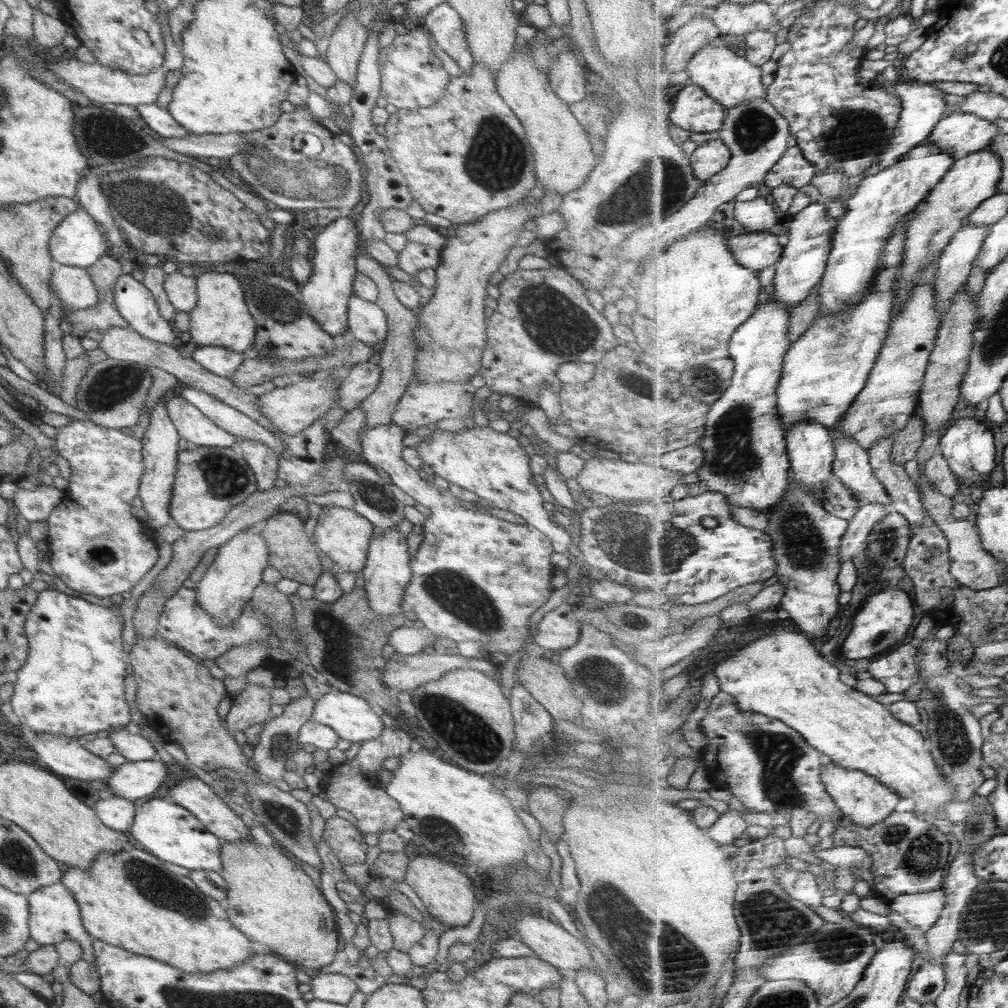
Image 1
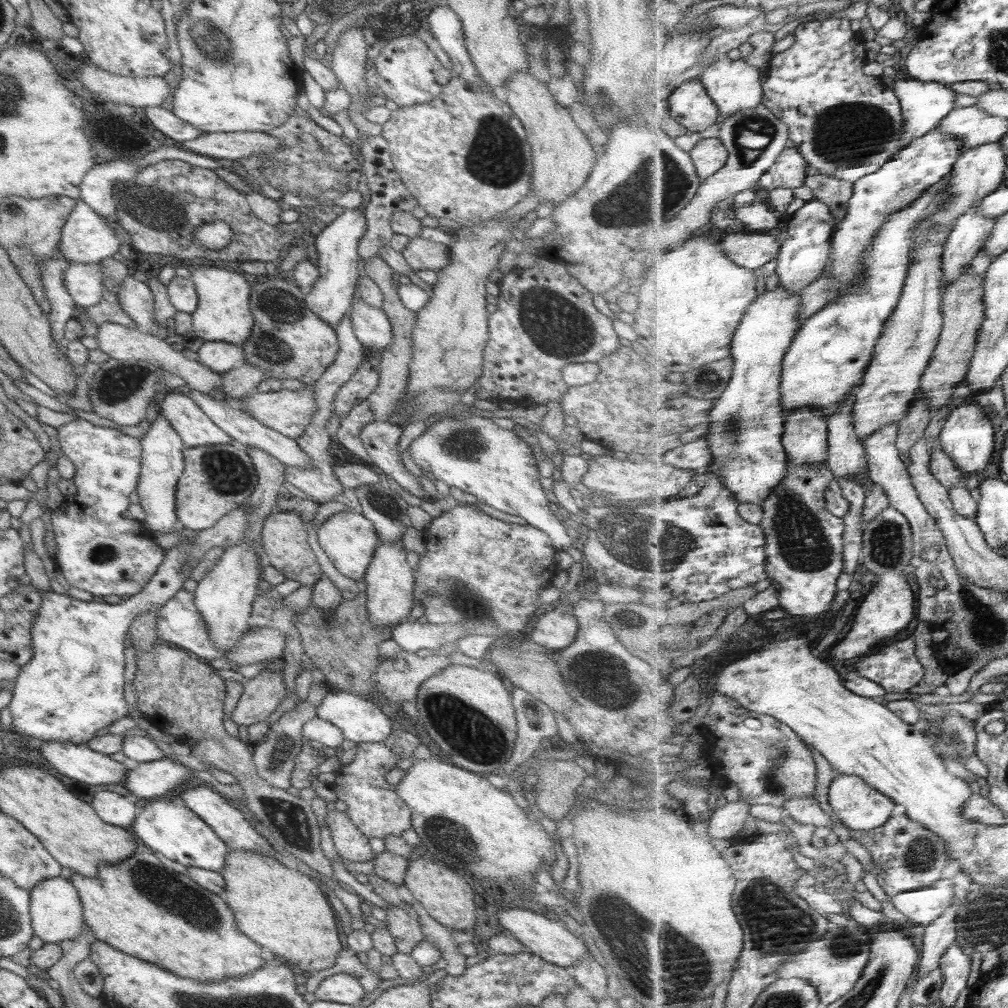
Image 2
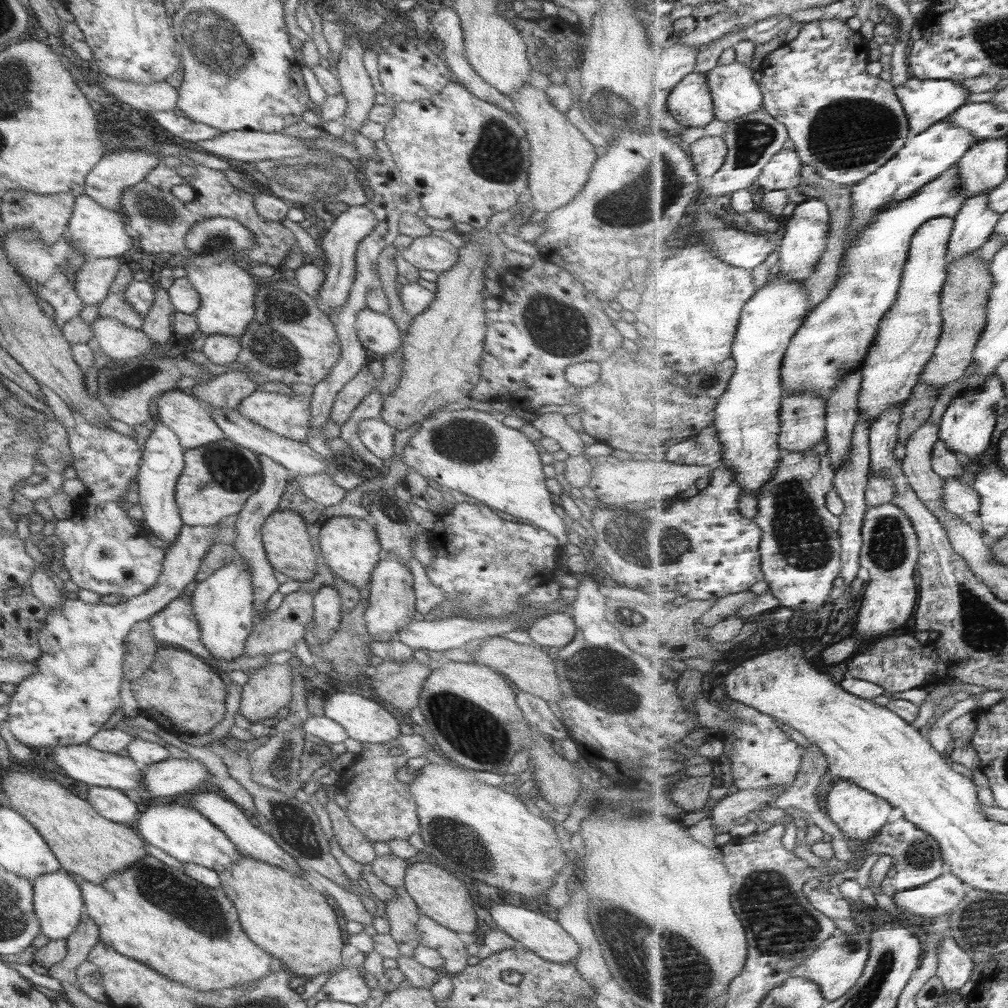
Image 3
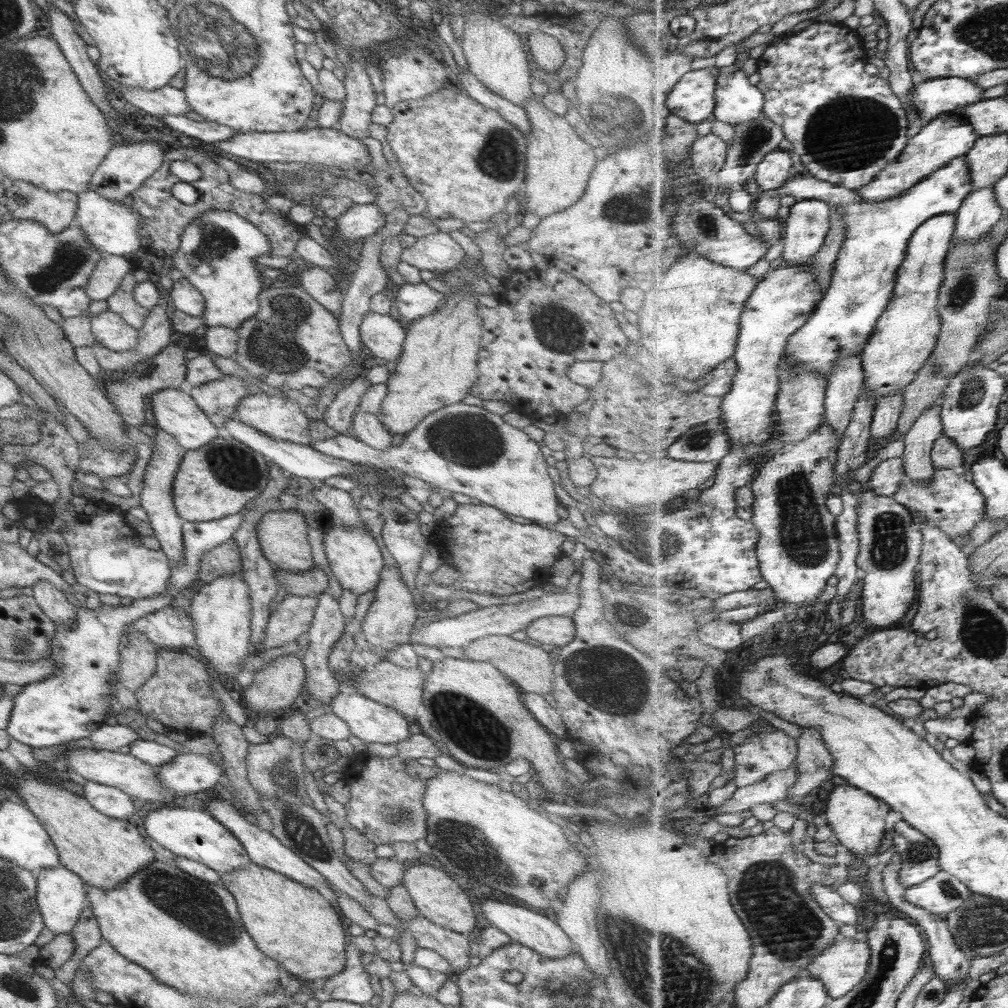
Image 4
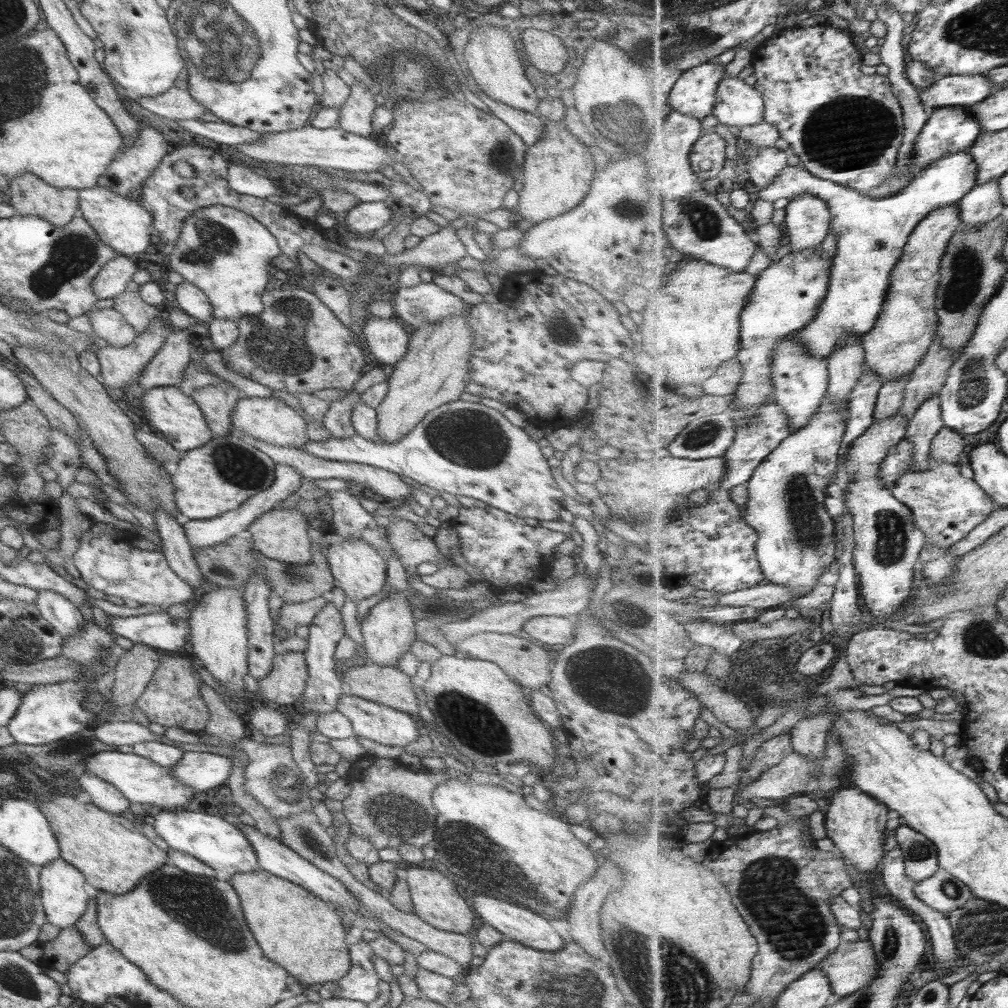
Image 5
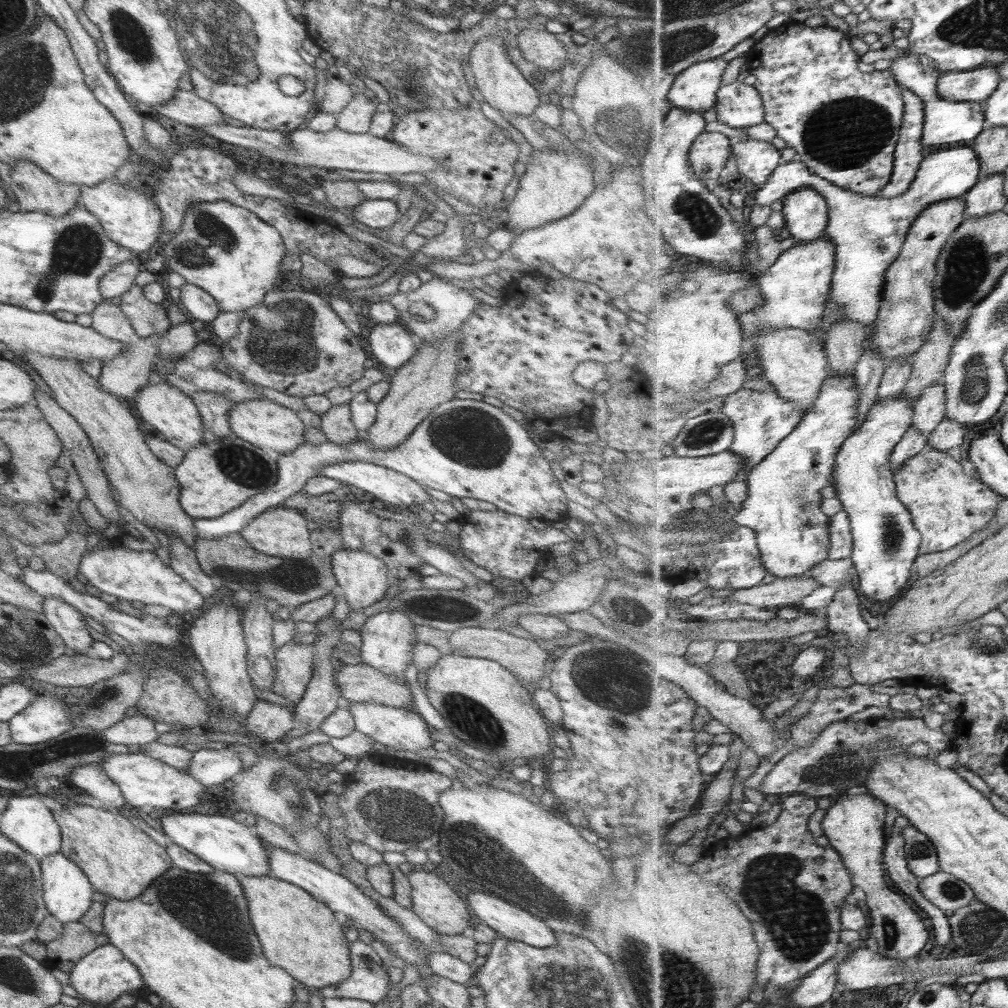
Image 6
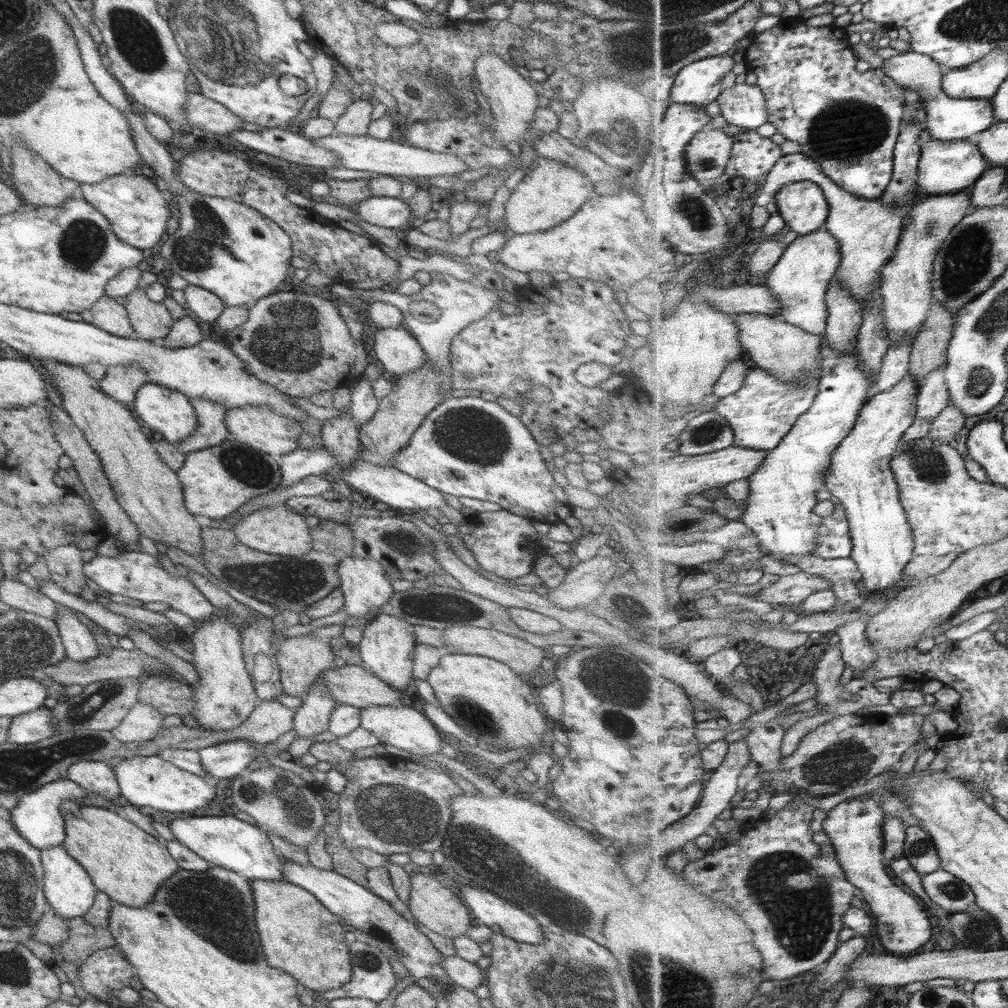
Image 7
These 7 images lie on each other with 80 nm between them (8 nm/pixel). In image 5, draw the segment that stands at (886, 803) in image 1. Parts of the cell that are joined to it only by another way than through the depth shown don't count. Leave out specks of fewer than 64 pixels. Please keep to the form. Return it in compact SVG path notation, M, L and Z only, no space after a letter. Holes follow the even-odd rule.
M857 786L838 790L829 798L829 808L824 819L826 834L837 849L852 861L851 867L864 874L865 881L879 870L885 856L885 830L889 810L888 805Z

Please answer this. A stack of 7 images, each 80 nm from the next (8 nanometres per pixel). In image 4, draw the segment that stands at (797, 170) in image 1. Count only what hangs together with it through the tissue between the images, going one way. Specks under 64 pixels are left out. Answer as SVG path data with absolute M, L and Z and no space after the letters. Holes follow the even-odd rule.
M773 150L771 154L765 156L765 160L757 166L754 180L758 186L764 191L775 190L795 175L793 166L795 166L796 158L794 153L787 150Z

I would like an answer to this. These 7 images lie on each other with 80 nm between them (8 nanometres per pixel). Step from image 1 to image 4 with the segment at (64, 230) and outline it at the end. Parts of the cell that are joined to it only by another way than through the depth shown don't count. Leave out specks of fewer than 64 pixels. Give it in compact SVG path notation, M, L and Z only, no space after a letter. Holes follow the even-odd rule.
M85 190L76 195L76 211L71 225L77 226L81 234L87 238L89 246L93 247L100 254L113 256L123 256L123 254L133 254L139 250L141 240L139 240L139 223L141 215L138 215L126 201L115 202L107 200L96 192Z

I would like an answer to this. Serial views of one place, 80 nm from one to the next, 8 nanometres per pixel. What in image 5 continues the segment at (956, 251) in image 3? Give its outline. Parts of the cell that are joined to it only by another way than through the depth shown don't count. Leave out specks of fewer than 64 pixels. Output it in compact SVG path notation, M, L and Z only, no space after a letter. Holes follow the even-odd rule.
M998 180L979 183L959 202L962 227L979 228L987 222L993 222L999 218L1005 205Z

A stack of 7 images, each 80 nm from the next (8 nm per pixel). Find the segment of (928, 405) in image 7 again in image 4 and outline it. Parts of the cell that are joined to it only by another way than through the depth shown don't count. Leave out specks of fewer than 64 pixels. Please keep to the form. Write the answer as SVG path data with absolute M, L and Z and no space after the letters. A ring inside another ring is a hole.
M939 407L928 408L913 428L900 437L905 444L905 472L920 485L930 485L936 471L932 450L935 441L944 433L941 411Z

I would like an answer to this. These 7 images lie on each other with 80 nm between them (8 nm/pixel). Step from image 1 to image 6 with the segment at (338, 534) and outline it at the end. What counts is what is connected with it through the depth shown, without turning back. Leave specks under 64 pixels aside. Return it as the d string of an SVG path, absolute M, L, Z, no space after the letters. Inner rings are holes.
M342 548L331 554L331 573L334 577L337 591L343 595L343 600L351 611L373 607L383 599L390 577L381 560L371 556L364 549L349 550Z

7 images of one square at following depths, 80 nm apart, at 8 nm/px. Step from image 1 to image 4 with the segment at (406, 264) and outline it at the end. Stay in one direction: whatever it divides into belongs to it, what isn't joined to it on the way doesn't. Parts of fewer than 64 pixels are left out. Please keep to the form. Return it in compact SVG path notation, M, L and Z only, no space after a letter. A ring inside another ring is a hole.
M437 232L417 238L414 245L409 245L400 252L398 262L414 266L419 270L428 270L436 274L449 271L463 260L465 253L449 234Z

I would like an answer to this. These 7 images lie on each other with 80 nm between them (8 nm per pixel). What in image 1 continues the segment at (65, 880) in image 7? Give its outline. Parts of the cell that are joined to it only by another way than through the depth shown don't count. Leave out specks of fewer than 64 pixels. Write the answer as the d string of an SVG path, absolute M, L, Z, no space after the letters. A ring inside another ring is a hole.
M59 881L38 888L27 896L28 931L29 938L35 940L39 945L54 945L61 940L71 940L81 947L81 958L83 961L93 964L92 938L85 932L81 924L79 909L73 895L64 884Z

